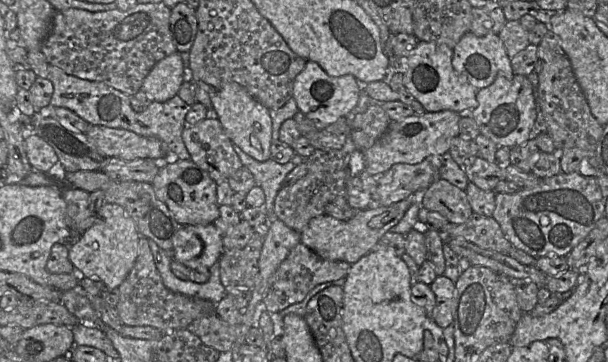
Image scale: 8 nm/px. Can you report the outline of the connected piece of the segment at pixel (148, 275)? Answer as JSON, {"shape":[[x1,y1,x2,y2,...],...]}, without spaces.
{"shape":[[143,236,139,238,136,261,118,290,119,300,115,308,124,325,152,326,167,333,186,329,198,318,216,315,216,304,213,302,175,293,165,287,156,268,148,239]]}

